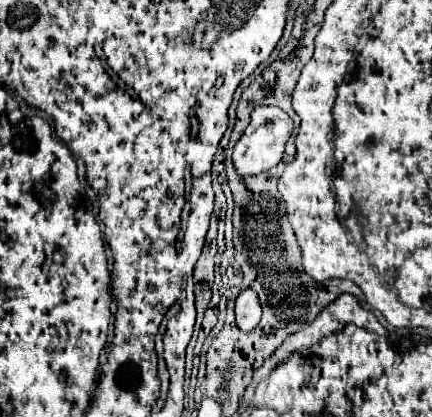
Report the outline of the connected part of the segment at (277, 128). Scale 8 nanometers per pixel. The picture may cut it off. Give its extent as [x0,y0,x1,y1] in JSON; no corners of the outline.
[233,106,293,176]

